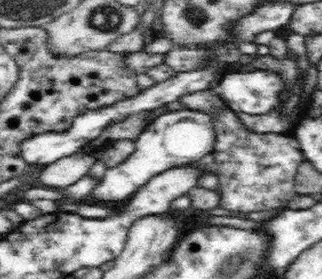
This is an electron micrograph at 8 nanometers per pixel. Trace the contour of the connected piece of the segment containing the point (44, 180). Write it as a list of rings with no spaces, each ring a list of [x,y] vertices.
[[[80,150],[45,166],[37,180],[48,188],[64,190],[85,176],[95,162],[93,155]]]

